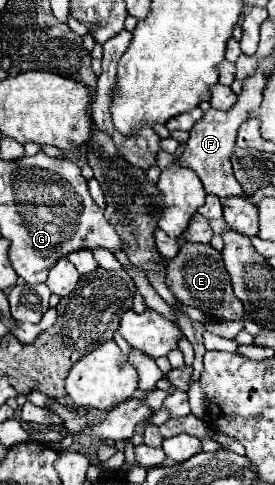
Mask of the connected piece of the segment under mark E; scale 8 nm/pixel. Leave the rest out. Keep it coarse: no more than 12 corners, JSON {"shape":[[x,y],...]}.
{"shape":[[186,242],[166,284],[208,316],[242,320],[222,254]]}

